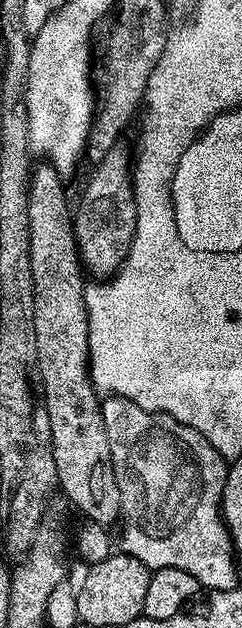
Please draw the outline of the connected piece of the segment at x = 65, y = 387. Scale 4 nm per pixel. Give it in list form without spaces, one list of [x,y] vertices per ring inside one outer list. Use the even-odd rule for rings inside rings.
[[[50,163],[36,164],[31,170],[27,187],[27,214],[31,236],[31,266],[33,267],[33,291],[35,310],[33,327],[37,331],[37,363],[43,384],[45,407],[49,411],[49,427],[53,435],[53,459],[57,467],[57,485],[63,493],[84,513],[87,521],[111,527],[120,520],[121,491],[117,491],[115,468],[111,465],[109,439],[103,422],[103,406],[100,394],[91,382],[89,364],[89,337],[87,335],[87,308],[85,307],[84,266],[75,244],[75,226],[72,206],[67,206],[67,193],[63,190],[64,178]]]

